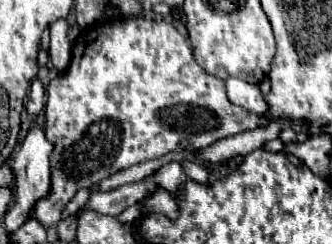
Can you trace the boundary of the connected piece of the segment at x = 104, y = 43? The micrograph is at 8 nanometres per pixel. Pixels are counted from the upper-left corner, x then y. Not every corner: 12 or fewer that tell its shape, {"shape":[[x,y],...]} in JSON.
{"shape":[[173,25],[81,33],[47,87],[45,227],[81,187],[267,123]]}

